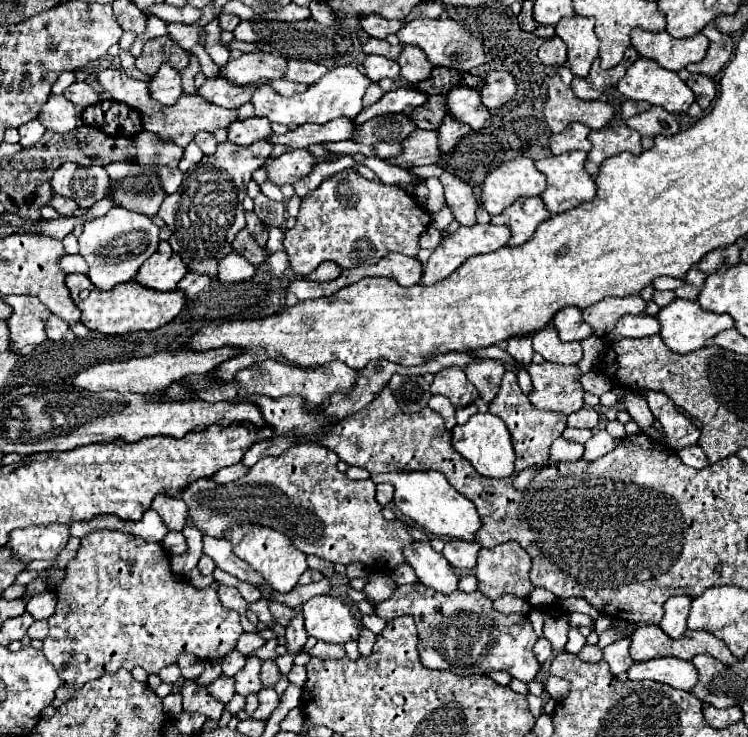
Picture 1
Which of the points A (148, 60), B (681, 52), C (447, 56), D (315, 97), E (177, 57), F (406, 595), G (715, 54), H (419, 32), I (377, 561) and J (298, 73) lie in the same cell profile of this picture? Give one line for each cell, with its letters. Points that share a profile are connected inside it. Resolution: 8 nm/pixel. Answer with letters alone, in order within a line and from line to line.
A E
B
C H
D
F
G
I
J

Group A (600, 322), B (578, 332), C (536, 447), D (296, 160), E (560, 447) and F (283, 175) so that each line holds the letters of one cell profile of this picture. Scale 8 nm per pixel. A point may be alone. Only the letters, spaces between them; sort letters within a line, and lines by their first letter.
A
B
C
D F
E

